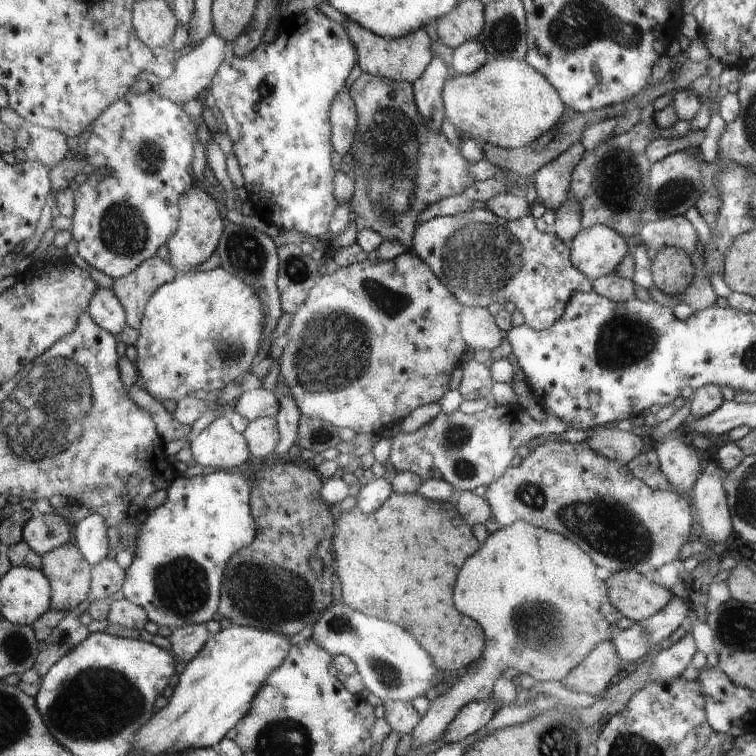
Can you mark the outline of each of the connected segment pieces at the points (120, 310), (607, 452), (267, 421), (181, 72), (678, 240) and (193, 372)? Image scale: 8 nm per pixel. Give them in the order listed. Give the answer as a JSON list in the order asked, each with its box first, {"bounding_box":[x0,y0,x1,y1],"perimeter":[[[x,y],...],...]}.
[{"bounding_box":[90,288,128,338],"perimeter":[[[100,288],[94,294],[90,312],[94,320],[118,338],[128,325],[127,310],[115,289]]]},{"bounding_box":[586,427,643,464],"perimeter":[[[598,427],[592,436],[587,438],[586,444],[608,460],[628,464],[642,453],[643,440],[632,432],[622,432],[618,427]]]},{"bounding_box":[243,416,281,461],"perimeter":[[[274,416],[249,421],[243,435],[249,441],[250,452],[256,461],[276,451],[281,442],[281,432]]]},{"bounding_box":[157,33,228,107],"perimeter":[[[213,33],[201,45],[193,46],[181,52],[177,56],[175,73],[170,78],[162,81],[157,86],[157,91],[162,96],[170,98],[170,100],[173,100],[176,104],[182,105],[183,107],[186,107],[186,104],[192,100],[198,101],[203,96],[210,94],[214,79],[218,74],[218,67],[225,60],[227,46],[228,43],[222,40],[222,37]]]},{"bounding_box":[635,215,698,253],"perimeter":[[[678,215],[658,218],[642,225],[635,242],[644,243],[657,251],[674,247],[691,253],[696,250],[698,240],[692,223],[684,215]]]},{"bounding_box":[136,267,264,399],"perimeter":[[[222,267],[211,271],[200,269],[184,274],[174,282],[161,286],[150,299],[141,328],[141,337],[136,345],[139,350],[138,368],[141,383],[157,399],[177,399],[198,390],[218,392],[251,370],[252,360],[262,340],[264,310],[256,292],[244,284],[238,276],[228,274]]]}]

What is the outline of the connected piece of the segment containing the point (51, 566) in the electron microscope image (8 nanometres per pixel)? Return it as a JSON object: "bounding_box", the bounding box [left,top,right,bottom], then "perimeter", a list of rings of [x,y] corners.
{"bounding_box":[43,541,93,610],"perimeter":[[[73,541],[43,555],[43,571],[53,584],[53,608],[80,610],[93,591],[93,564]]]}

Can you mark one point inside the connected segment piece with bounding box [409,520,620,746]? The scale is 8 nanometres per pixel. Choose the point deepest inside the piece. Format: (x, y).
(537, 595)

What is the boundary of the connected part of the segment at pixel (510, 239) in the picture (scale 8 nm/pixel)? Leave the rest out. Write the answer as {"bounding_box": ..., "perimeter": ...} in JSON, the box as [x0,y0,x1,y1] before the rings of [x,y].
{"bounding_box":[411,209,593,328],"perimeter":[[[476,209],[450,216],[437,216],[426,222],[419,222],[418,236],[414,236],[411,251],[417,254],[454,294],[462,307],[487,308],[494,302],[512,302],[524,317],[530,328],[550,328],[565,314],[565,308],[577,293],[593,290],[593,283],[572,266],[572,249],[558,242],[552,232],[542,234],[534,226],[534,218],[528,215],[516,220],[503,219],[490,209]]]}

